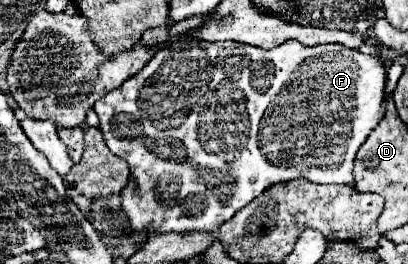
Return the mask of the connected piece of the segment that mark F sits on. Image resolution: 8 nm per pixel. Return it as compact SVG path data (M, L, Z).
M194 36L180 38L172 42L166 48L160 48L152 60L134 76L130 76L122 86L114 88L106 96L102 96L94 110L100 118L100 130L104 134L106 146L128 162L130 176L126 188L120 192L122 200L122 212L130 220L130 230L134 234L142 234L144 240L136 244L136 248L142 248L150 234L168 234L168 232L216 232L224 222L228 222L236 210L244 208L250 200L260 196L266 188L294 180L294 178L306 178L316 184L348 184L352 186L352 162L360 148L360 144L366 140L366 136L380 124L384 118L384 88L386 88L386 66L378 56L362 54L358 50L350 50L340 44L324 44L324 46L302 46L296 40L286 40L284 44L262 50L238 42L206 42L196 40Z

